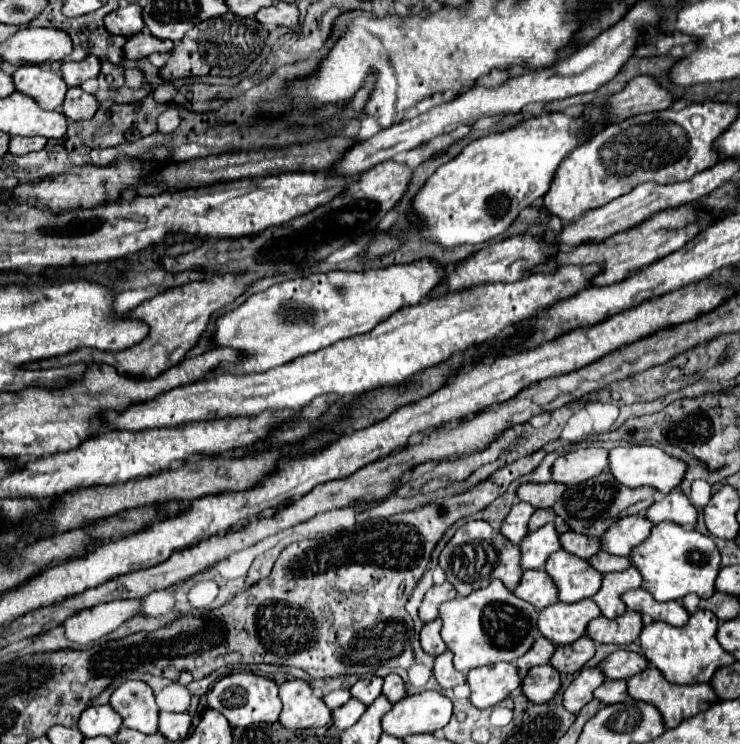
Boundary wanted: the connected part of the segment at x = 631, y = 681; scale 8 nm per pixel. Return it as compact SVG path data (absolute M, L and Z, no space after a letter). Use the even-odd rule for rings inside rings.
M648 666L644 672L628 678L628 694L634 700L642 700L642 702L650 702L650 704L658 706L658 710L660 710L660 714L662 714L662 718L666 722L666 728L676 728L682 720L692 718L692 716L696 716L700 712L706 712L710 706L720 702L720 698L716 696L716 692L714 692L714 688L710 684L692 684L692 686L672 684L654 666Z

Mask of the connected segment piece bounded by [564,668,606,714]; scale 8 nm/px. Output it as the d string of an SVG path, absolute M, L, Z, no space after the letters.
M582 668L580 674L576 676L576 680L564 692L566 710L578 714L594 698L594 690L604 680L606 678L602 676L602 670L598 670L598 668Z

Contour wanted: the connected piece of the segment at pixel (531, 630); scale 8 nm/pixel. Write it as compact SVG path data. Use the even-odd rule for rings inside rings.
M492 580L486 588L474 590L468 596L444 602L440 606L440 618L444 622L442 640L446 642L448 650L454 652L454 668L466 674L468 670L478 666L516 662L540 636L540 630L536 626L538 614L538 608L518 598L500 580Z

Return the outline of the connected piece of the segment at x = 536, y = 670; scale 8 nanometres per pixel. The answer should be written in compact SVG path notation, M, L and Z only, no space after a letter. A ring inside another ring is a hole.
M542 664L528 670L522 682L522 692L528 696L530 702L550 702L560 686L560 672L554 670L554 666L550 664Z

